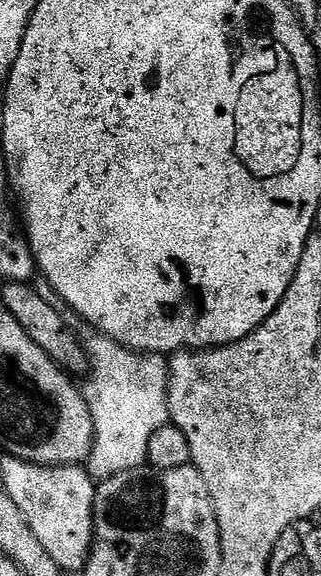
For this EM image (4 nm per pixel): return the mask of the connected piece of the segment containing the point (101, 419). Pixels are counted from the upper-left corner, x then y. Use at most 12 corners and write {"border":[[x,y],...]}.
{"border":[[120,352],[91,377],[96,482],[144,468],[169,361]]}

